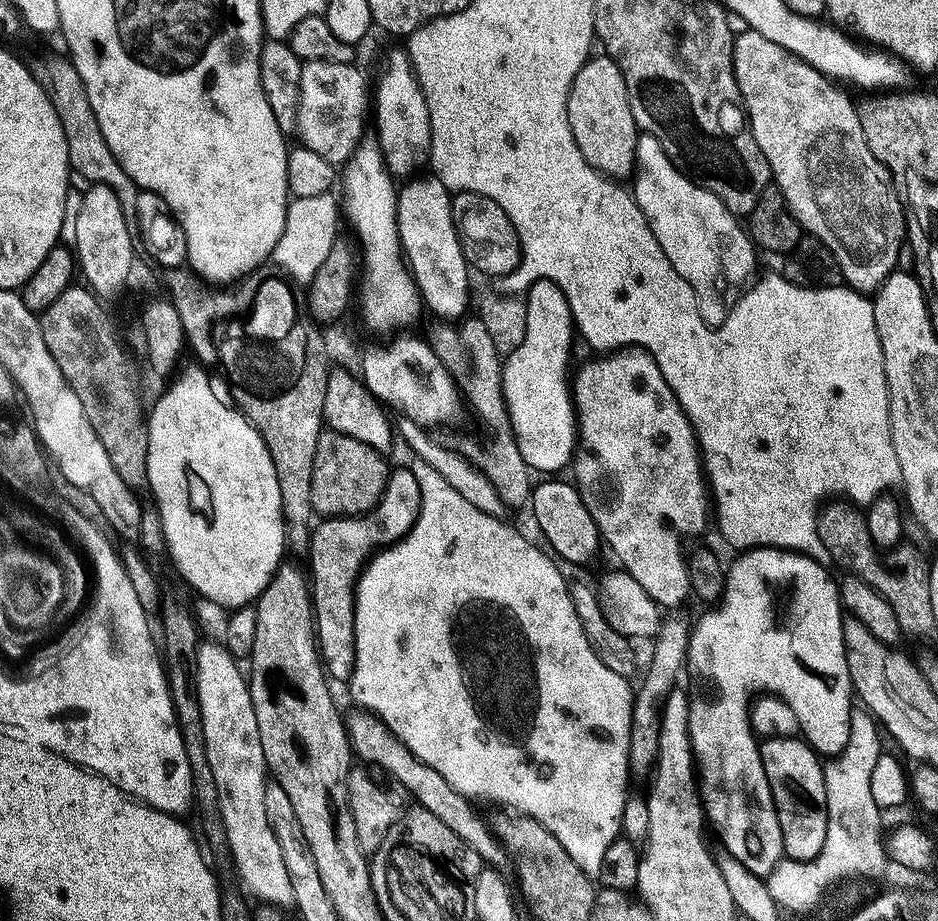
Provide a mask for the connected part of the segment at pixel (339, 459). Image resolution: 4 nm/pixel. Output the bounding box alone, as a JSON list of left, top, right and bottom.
[312,430,390,518]

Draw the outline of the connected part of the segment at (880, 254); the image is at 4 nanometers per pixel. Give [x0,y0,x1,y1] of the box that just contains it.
[734,31,910,294]

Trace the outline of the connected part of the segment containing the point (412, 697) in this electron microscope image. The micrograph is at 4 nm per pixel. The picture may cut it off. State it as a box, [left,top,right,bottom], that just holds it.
[350,460,634,877]

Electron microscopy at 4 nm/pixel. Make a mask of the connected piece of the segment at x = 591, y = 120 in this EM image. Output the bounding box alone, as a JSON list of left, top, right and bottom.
[566,54,641,182]

